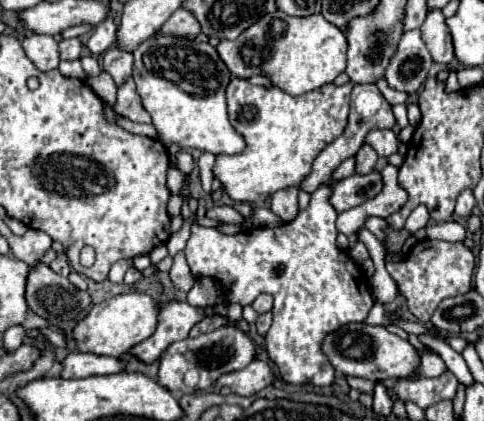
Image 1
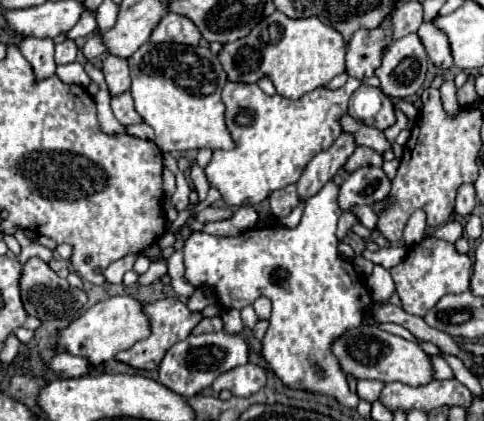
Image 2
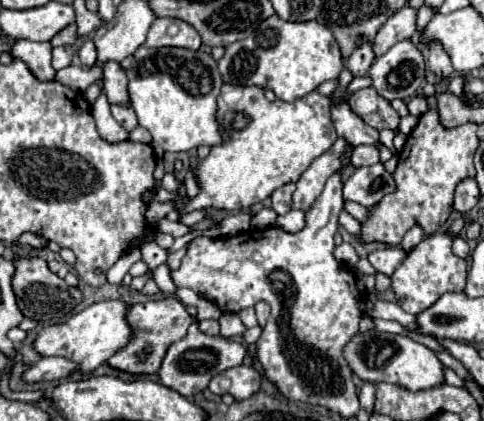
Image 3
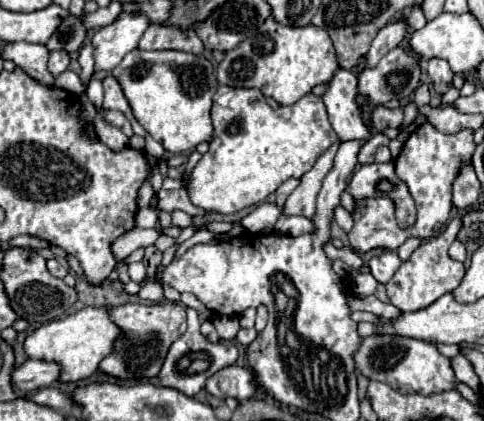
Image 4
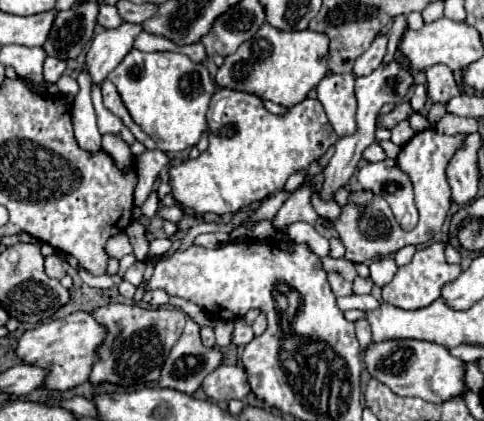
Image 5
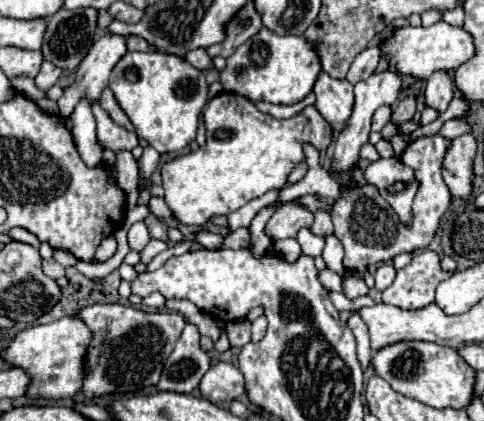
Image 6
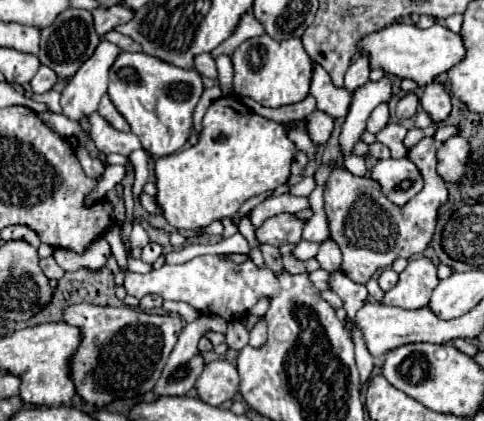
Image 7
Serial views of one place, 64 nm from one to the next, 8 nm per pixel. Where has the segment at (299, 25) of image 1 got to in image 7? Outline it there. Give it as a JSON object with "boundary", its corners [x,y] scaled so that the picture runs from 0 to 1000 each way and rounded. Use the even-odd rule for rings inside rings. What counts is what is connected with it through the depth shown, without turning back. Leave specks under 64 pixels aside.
{"boundary":[[[554,81],[517,90],[492,109],[479,128],[483,157],[483,200],[479,214],[492,228],[512,228],[541,252],[591,252],[628,238],[640,219],[645,195],[645,138],[628,124],[624,95],[562,95]]]}

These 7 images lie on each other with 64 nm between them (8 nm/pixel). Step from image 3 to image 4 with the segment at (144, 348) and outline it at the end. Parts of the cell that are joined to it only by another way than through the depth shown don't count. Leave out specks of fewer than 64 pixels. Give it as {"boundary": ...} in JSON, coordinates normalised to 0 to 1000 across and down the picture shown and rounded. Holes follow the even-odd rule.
{"boundary":[[[368,717],[335,722],[252,722],[227,736],[227,755],[252,779],[256,808],[244,808],[236,836],[207,860],[207,879],[252,903],[302,903],[331,884],[351,817],[380,793],[384,732]]]}

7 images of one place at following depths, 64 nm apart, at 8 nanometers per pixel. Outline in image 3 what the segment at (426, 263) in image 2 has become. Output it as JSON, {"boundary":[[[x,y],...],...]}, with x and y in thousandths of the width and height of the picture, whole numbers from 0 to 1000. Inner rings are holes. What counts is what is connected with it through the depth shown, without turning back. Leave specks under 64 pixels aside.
{"boundary":[[[897,551],[880,561],[851,599],[843,599],[839,618],[814,641],[810,689],[818,694],[831,736],[847,746],[868,746],[884,736],[913,698],[955,694],[963,656],[967,656],[967,627],[959,613],[946,613],[934,599],[934,561],[917,551]]]}

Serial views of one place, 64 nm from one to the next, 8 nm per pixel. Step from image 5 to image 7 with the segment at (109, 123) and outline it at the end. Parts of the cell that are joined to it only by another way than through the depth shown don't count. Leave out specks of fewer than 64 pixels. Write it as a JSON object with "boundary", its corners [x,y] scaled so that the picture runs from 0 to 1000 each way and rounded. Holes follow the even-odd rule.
{"boundary":[[[194,266],[186,276],[186,295],[190,295],[190,309],[186,309],[190,333],[207,361],[267,371],[277,356],[293,352],[281,318],[240,314],[240,304],[231,304],[202,266]]]}

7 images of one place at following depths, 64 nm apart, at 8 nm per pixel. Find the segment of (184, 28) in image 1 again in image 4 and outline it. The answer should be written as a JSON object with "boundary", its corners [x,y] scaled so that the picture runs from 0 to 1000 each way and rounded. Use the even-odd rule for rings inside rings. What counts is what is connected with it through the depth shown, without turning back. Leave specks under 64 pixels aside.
{"boundary":[[[310,57],[298,76],[289,119],[380,119],[397,128],[413,128],[421,119],[417,95],[401,71],[376,71],[355,57]]]}

